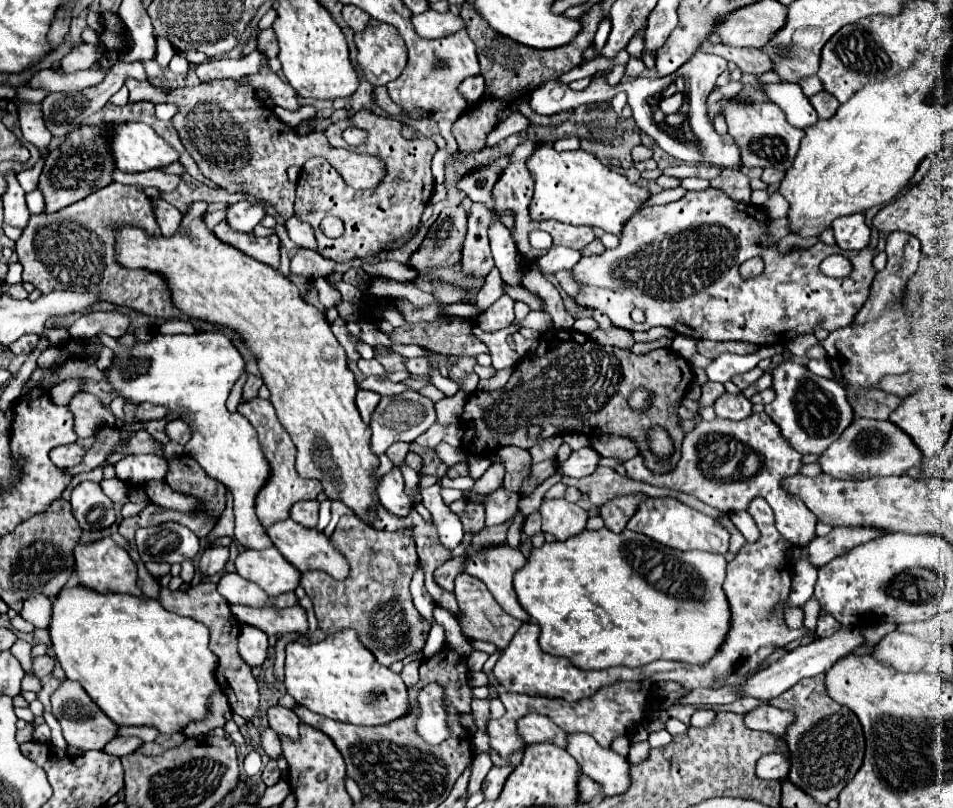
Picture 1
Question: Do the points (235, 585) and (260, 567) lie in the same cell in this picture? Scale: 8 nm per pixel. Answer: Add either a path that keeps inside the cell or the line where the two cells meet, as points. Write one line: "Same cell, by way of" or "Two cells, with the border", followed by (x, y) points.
Two cells, with the border (236, 572), (240, 577), (253, 581), (270, 597), (277, 597), (282, 595), (282, 593), (294, 591)

